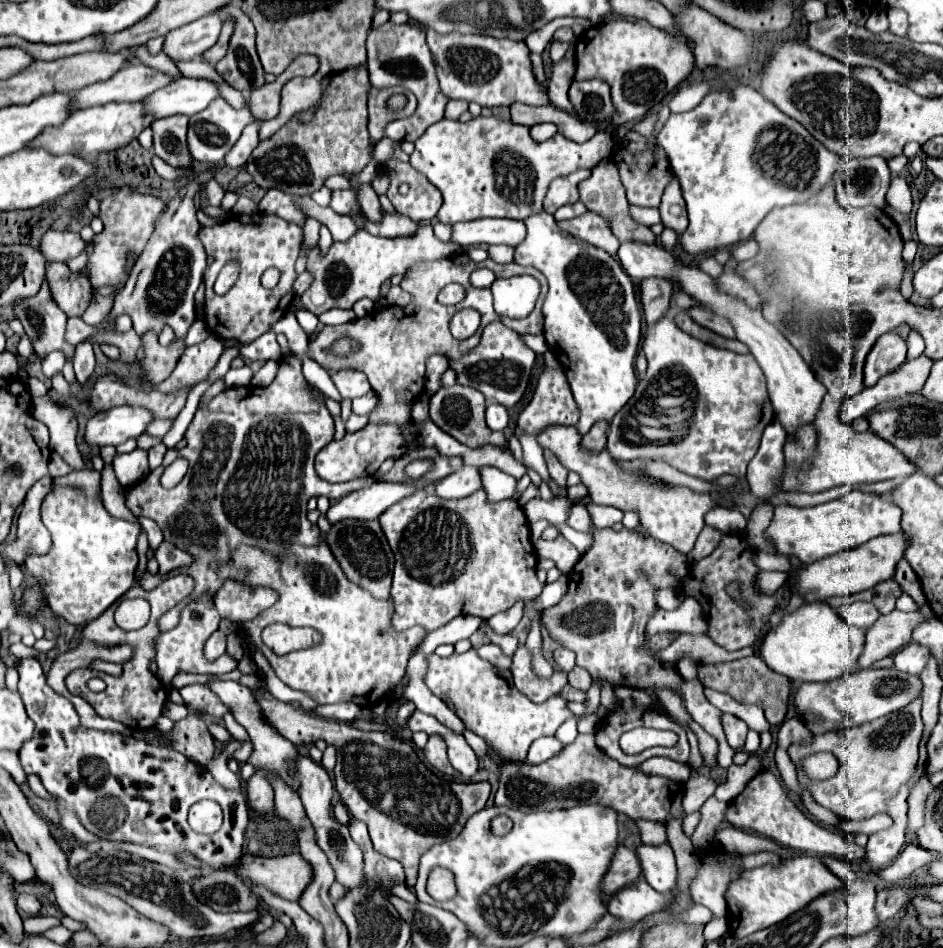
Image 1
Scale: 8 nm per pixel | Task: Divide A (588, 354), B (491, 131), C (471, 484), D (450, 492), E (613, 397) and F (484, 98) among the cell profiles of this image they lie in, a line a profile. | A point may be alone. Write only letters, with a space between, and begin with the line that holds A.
A E
B
C D
F

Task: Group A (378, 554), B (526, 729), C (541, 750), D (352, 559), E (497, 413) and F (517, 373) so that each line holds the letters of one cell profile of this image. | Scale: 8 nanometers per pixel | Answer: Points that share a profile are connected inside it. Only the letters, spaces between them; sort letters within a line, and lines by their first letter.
A D
B
C
E
F

